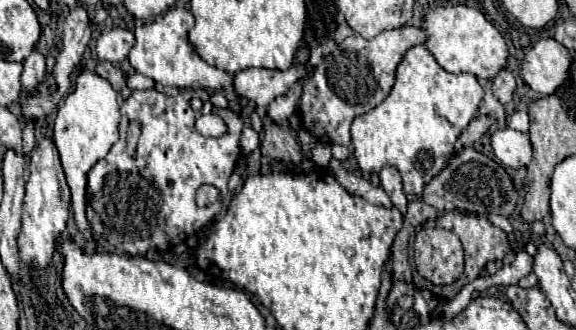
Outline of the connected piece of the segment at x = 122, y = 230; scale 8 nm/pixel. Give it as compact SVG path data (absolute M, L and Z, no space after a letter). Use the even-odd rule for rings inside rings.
M156 89L132 91L132 95L122 105L120 141L114 143L108 155L100 159L88 173L88 221L92 223L92 227L102 225L100 237L108 241L110 245L114 245L118 251L126 251L130 255L144 255L148 249L172 249L176 243L182 243L188 237L200 233L208 225L210 219L220 217L222 201L208 205L206 209L200 209L196 207L194 197L196 197L196 189L204 183L218 187L222 193L228 191L226 185L240 155L240 133L242 133L244 121L232 109L212 107L212 113L224 119L228 131L218 139L202 137L194 127L196 113L190 107L192 97L194 97L194 91L184 91L178 97L168 97ZM130 119L140 123L136 159L128 157L126 153L126 129L128 129Z

